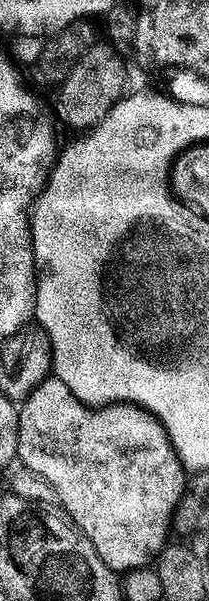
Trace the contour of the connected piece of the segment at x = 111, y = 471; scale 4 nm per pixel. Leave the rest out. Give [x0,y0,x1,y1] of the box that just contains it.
[18,376,185,572]

